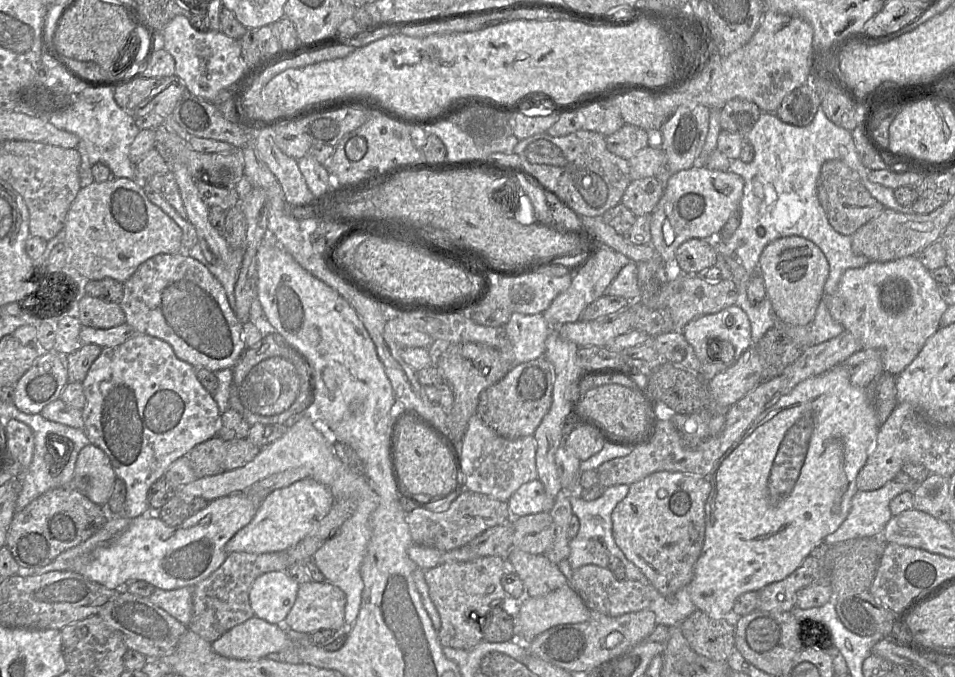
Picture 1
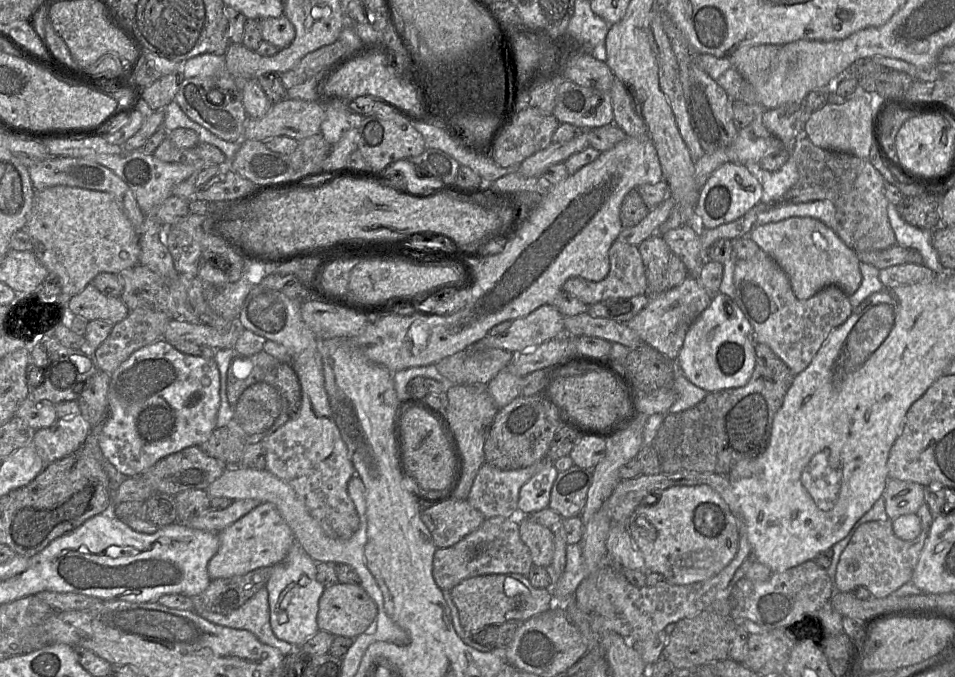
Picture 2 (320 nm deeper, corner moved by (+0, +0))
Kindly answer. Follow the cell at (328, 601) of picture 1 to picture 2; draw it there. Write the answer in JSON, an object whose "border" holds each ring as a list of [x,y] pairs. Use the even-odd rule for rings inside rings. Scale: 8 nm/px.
{"border":[[[358,583],[326,587],[319,600],[319,630],[334,636],[356,638],[377,616],[377,605]]]}

